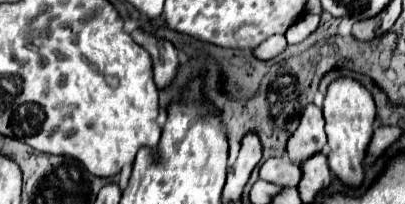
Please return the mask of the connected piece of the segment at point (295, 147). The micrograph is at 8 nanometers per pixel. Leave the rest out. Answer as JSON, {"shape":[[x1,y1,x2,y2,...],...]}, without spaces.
{"shape":[[309,103,301,115,301,123,297,131,289,137,289,143,287,143,287,151,293,163,301,163,303,159,323,149,323,145,327,143,323,125,325,125,323,109,317,107,315,103]]}

